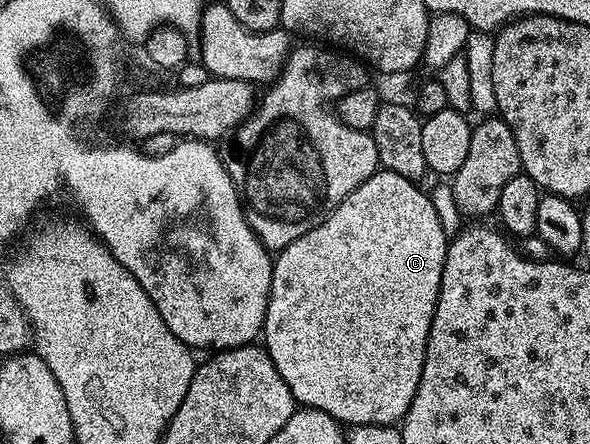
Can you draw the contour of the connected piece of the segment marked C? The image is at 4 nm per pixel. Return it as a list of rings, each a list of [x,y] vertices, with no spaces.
[[[377,169],[369,179],[362,181],[358,189],[350,192],[324,218],[322,225],[310,229],[310,233],[302,233],[298,241],[280,250],[272,264],[272,284],[264,318],[262,346],[274,361],[278,373],[282,373],[282,381],[286,381],[290,393],[296,398],[300,407],[313,407],[319,411],[325,411],[342,425],[352,427],[391,427],[403,420],[404,414],[410,409],[410,401],[414,401],[414,393],[422,377],[428,334],[430,325],[434,321],[434,309],[438,305],[442,269],[449,242],[450,236],[442,229],[442,221],[438,221],[438,213],[434,213],[431,194],[427,190],[423,191],[420,185],[411,179],[393,171]]]

